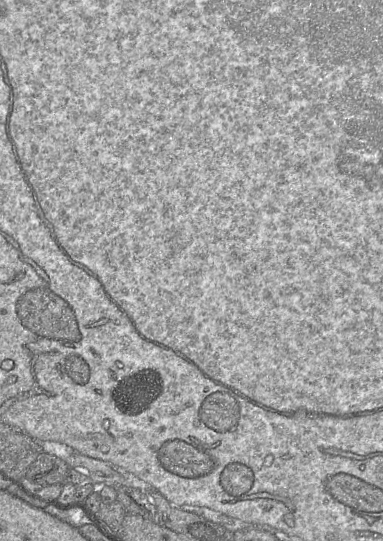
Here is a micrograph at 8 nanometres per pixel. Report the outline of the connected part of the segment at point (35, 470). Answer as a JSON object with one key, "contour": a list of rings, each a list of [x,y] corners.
{"contour":[[[43,452],[29,466],[25,477],[41,485],[63,484],[69,469],[65,460]]]}

